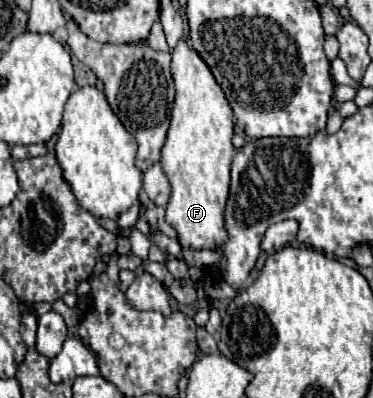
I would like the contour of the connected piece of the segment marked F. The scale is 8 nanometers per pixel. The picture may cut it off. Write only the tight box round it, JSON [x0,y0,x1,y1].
[160,39,236,251]

